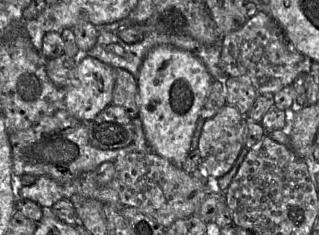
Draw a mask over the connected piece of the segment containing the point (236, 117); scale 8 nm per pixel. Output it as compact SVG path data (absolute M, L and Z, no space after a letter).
M225 104L216 115L205 121L198 142L198 168L204 168L210 177L217 179L231 170L245 145L246 117L247 115L242 115L234 106Z

